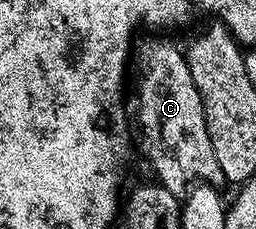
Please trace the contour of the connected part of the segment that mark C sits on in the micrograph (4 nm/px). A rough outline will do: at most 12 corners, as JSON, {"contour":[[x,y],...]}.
{"contour":[[139,45],[140,148],[178,197],[225,183],[183,51]]}

